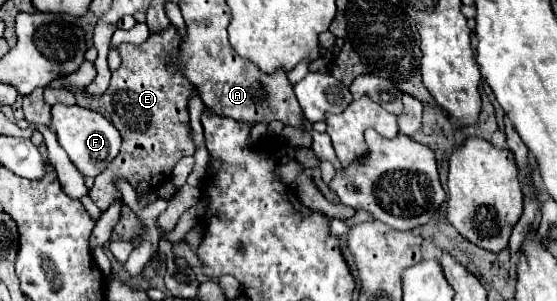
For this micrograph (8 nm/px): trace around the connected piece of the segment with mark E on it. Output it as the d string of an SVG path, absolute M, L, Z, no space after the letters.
M174 27L150 35L142 45L122 43L118 47L122 65L112 73L110 87L104 91L104 95L82 99L82 89L70 87L78 99L78 105L102 113L122 135L122 149L118 157L96 177L96 183L90 189L90 197L100 211L106 211L110 203L120 197L120 191L114 187L116 177L128 179L138 193L146 193L170 177L178 159L194 155L196 151L188 123L188 95L192 91L192 83L178 71L168 71L168 63L172 63L178 55L178 47L180 37Z

